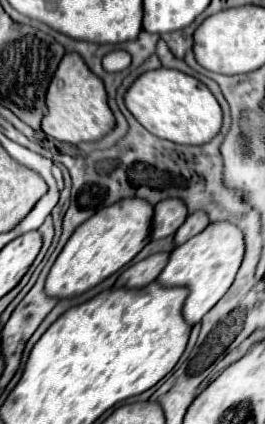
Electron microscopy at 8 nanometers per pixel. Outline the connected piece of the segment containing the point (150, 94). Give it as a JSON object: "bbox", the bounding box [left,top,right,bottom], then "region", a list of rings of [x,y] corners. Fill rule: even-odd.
{"bbox":[125,68,223,144],"region":[[[169,68],[149,70],[141,74],[127,90],[125,106],[135,116],[135,120],[141,122],[151,134],[175,144],[207,144],[211,138],[217,136],[223,120],[219,102],[203,82]]]}

